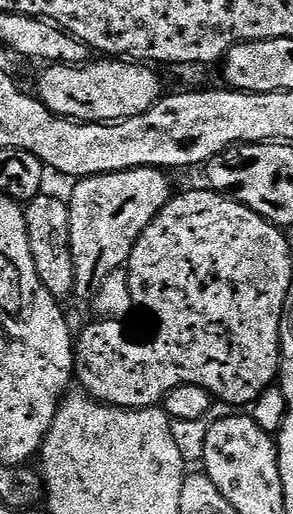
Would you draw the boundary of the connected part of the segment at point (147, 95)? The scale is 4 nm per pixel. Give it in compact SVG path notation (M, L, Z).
M89 60L83 64L52 64L47 67L48 70L40 78L40 91L38 97L43 102L46 109L51 114L59 114L61 118L75 118L78 122L121 122L124 118L133 118L142 112L146 112L151 106L160 101L162 95L165 93L164 86L160 83L160 78L155 74L153 67L148 64L141 64L136 60L100 60L104 62L95 62Z

